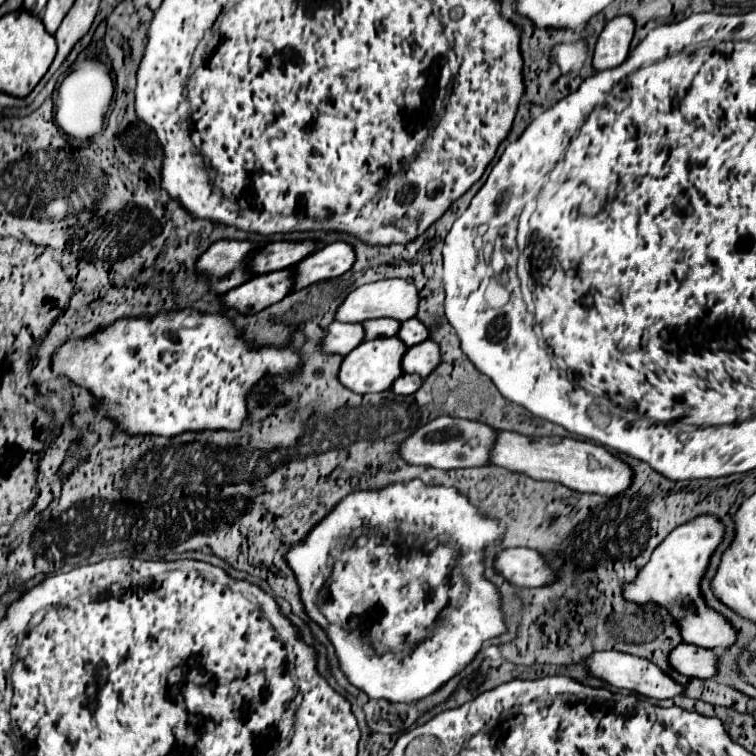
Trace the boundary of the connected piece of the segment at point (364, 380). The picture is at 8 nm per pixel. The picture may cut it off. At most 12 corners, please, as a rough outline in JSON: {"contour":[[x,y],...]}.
{"contour":[[401,340],[361,342],[337,372],[357,394],[389,390],[403,374]]}

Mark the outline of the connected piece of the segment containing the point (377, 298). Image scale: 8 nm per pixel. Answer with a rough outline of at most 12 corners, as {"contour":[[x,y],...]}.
{"contour":[[379,280],[349,290],[337,322],[409,320],[417,288]]}

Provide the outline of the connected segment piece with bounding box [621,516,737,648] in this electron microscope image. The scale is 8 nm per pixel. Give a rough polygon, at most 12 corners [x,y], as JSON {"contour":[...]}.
{"contour":[[723,524],[669,532],[623,598],[673,616],[685,644],[733,646],[737,630],[699,592]]}

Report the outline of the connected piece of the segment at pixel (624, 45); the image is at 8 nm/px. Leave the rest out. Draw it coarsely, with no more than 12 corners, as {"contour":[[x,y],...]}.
{"contour":[[609,20],[597,38],[591,62],[607,70],[629,52],[635,22]]}

